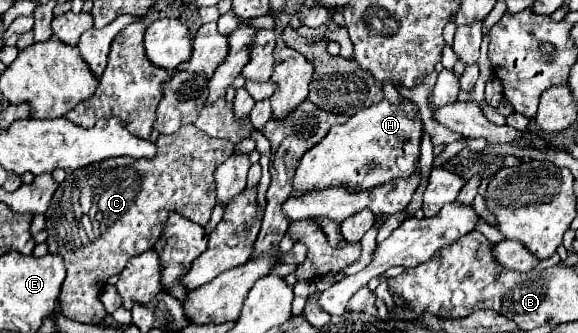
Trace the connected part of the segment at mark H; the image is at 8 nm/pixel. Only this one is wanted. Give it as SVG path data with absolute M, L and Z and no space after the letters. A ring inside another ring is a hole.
M382 99L378 105L352 115L344 125L334 125L318 145L306 151L294 175L294 187L304 193L312 187L342 187L342 183L370 189L396 177L406 179L418 167L422 133L418 109L412 101L404 99L400 103L390 103Z

